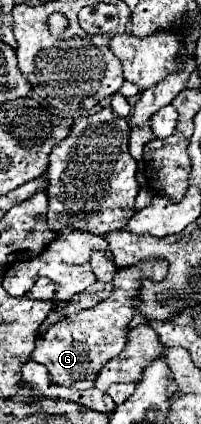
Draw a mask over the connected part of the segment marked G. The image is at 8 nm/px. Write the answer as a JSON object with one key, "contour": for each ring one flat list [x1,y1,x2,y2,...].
{"contour":[[160,258,118,268,112,282,114,286,112,294,106,300,102,300,100,306,94,306,92,310,82,310,80,314,66,316,56,326,50,326,44,334,36,338,36,346,30,358,46,366,52,384,80,388,80,390,92,388,102,366,108,360,116,358,128,344,128,330,132,318,136,316,136,302,140,298,142,280,160,282,166,278,166,274,168,274,168,262]]}

